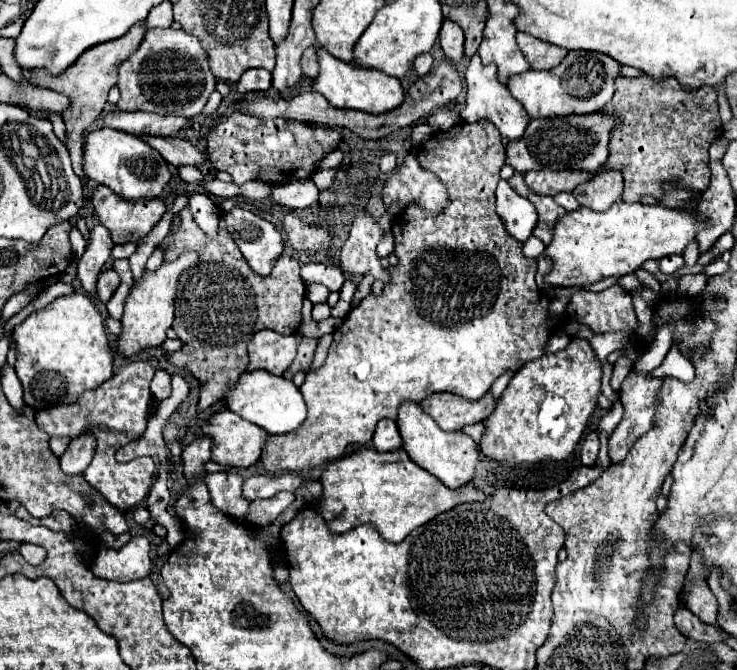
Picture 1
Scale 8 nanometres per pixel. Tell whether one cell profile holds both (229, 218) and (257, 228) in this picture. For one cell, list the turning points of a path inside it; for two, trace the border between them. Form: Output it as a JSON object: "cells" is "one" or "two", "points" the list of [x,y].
{"cells":"one","points":[[243,225]]}

